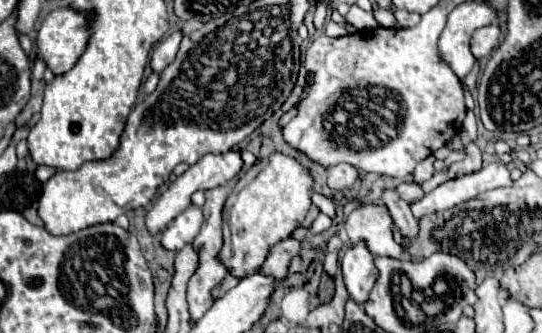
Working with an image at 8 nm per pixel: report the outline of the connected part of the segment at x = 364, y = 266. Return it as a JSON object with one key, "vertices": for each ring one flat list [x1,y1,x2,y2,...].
{"vertices":[[359,241,347,249,341,261,341,269,351,299,365,303,369,299,369,291,377,281,375,255,365,247,365,241]]}

